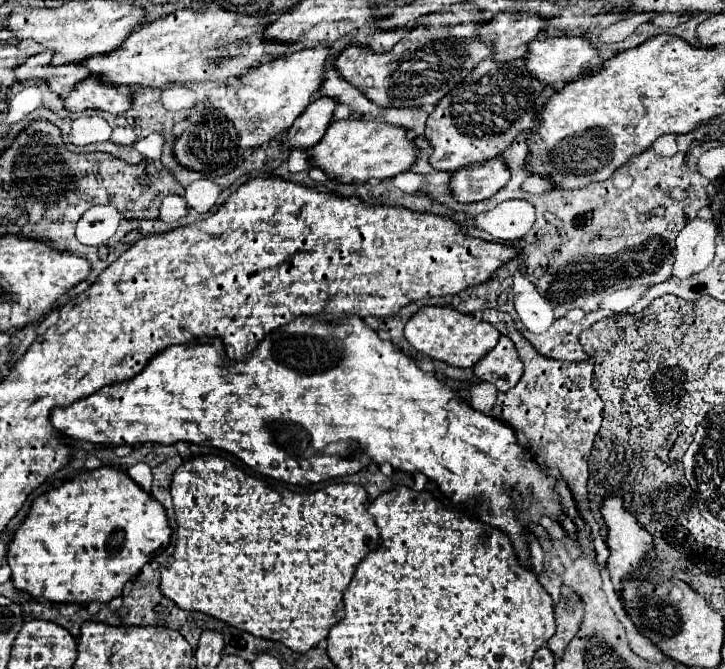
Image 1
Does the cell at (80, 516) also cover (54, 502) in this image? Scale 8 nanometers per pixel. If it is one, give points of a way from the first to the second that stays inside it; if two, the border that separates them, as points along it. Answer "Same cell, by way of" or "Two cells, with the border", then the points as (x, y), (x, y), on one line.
Same cell, by way of (80, 511), (67, 504)

